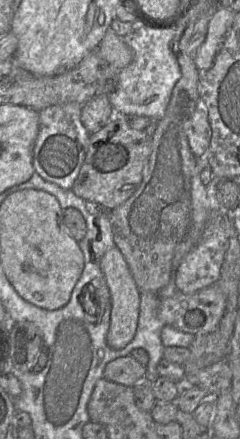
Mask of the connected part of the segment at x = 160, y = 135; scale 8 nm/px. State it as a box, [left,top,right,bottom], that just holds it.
[109,18,205,296]

